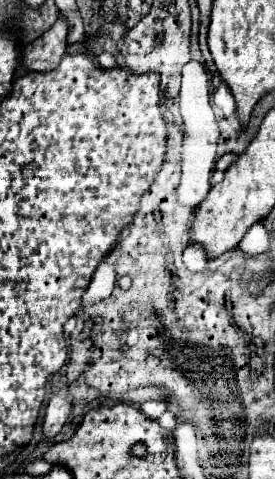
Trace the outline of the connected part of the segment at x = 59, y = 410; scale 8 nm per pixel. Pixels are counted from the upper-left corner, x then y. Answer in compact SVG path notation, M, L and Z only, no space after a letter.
M64 391L56 393L50 399L50 403L46 407L46 415L42 419L42 435L46 441L50 441L50 443L54 441L54 437L60 433L60 429L68 421L70 409L72 409L72 403L68 401L68 395Z

